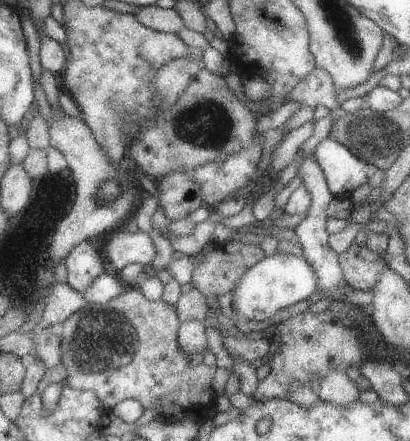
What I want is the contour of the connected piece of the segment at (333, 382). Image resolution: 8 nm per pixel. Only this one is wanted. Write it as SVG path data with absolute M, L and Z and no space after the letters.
M330 371L320 381L317 396L322 401L330 401L338 407L350 407L359 399L359 389L346 373Z

